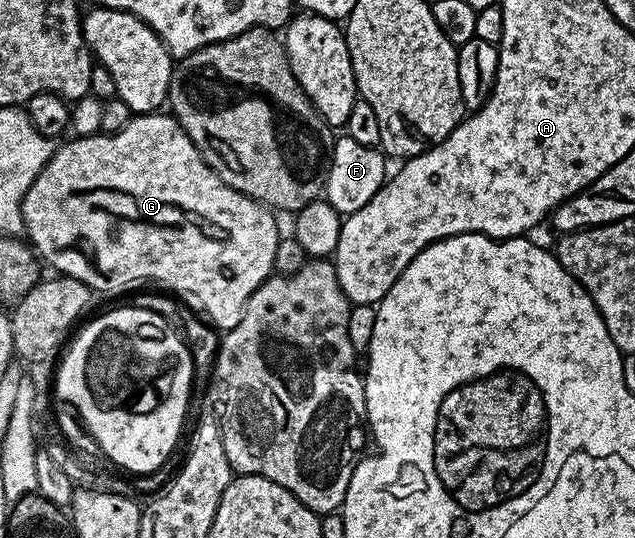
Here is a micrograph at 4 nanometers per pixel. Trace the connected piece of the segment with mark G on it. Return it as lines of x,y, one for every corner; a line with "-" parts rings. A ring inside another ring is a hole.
133,114
132,120
116,135
97,133
79,138
72,139
69,143
61,142
57,146
48,164
38,173
34,185
30,185
30,189
20,206
20,212
24,218
26,239
34,248
35,254
45,264
48,262
53,267
53,272
69,275
72,279
82,281
96,293
124,291
131,283
164,283
163,290
165,292
174,293
172,291
177,291
180,295
193,295
197,303
195,306
197,308
200,306
199,310
221,332
226,333
230,329
234,329
234,325
238,325
238,321
242,321
244,306
254,293
254,289
262,286
265,279
273,274
274,249
278,249
278,241
282,238
282,231
276,228
275,217
277,218
277,216
258,200
251,199
238,189
226,185
226,181
222,181
222,177
218,177
218,173
214,173
214,169
210,169
210,165
206,165
206,161
198,153
194,141
190,141
190,137
182,129
180,122
171,114

